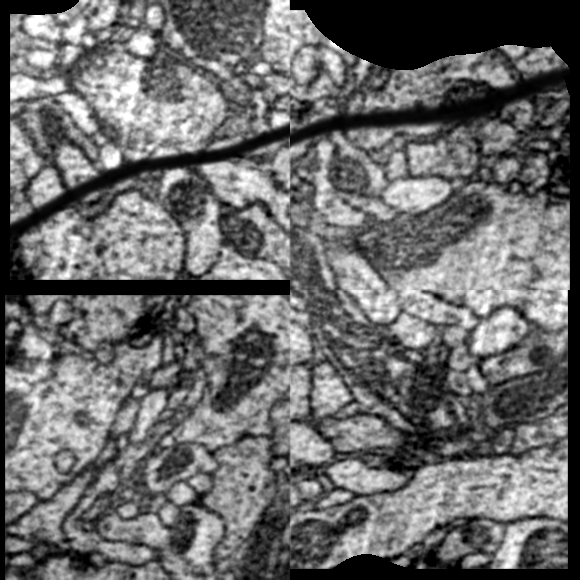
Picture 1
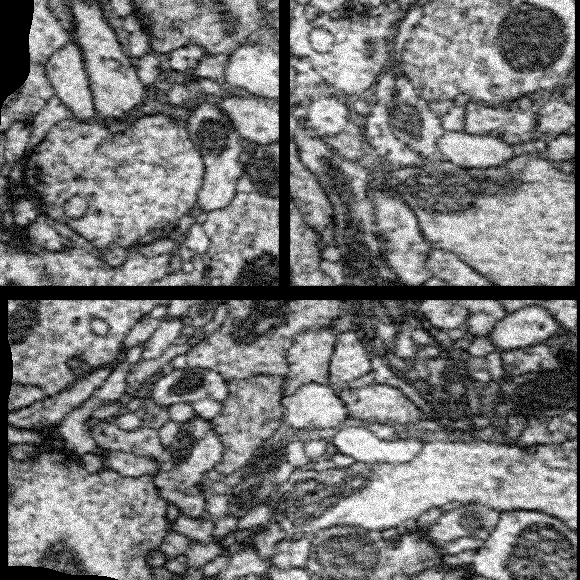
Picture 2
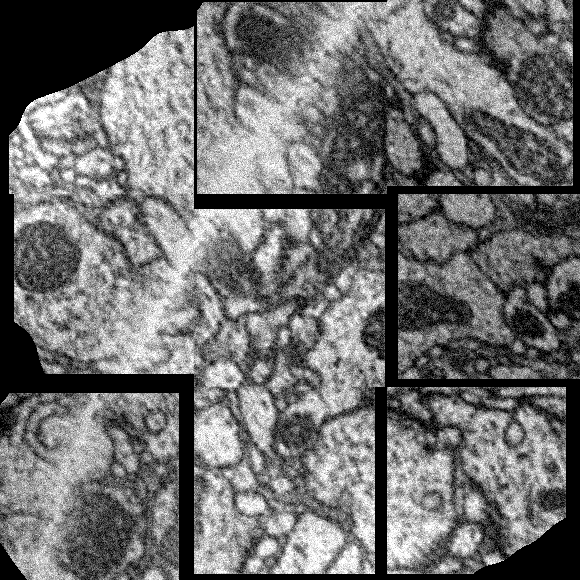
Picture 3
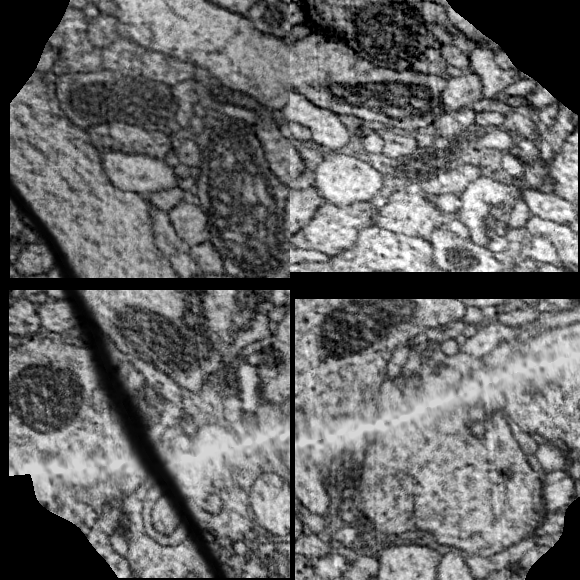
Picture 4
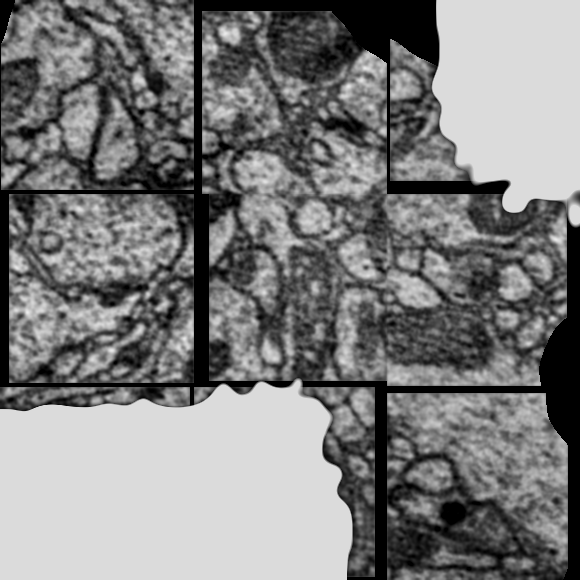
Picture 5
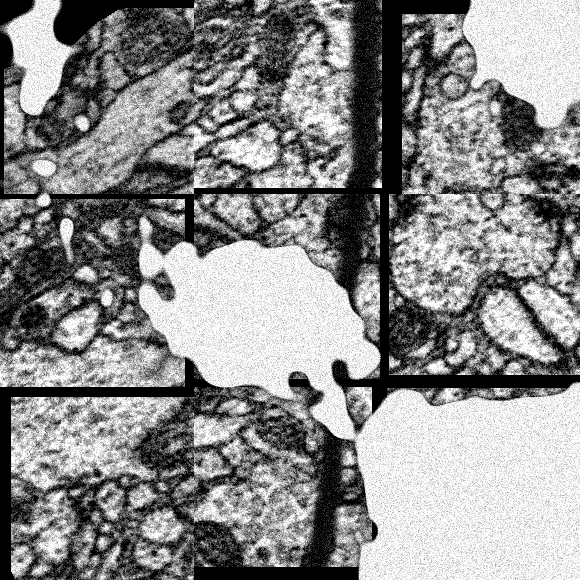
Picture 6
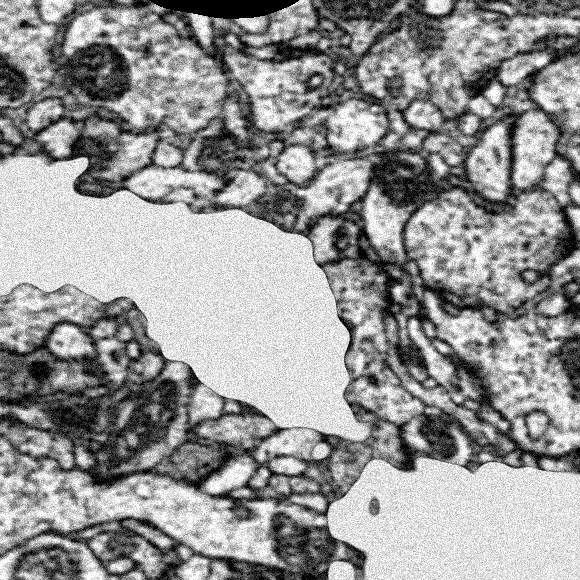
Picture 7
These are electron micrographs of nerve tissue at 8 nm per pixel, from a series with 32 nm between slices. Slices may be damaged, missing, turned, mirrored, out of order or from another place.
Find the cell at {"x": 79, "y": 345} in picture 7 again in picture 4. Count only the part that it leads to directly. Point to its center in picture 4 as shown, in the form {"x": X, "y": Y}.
{"x": 143, "y": 174}

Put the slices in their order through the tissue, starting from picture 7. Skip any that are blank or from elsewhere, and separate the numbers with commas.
7, 5, 6, 1, 2, 3, 4

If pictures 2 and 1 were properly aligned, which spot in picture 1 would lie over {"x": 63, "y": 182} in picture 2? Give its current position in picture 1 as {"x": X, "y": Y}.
{"x": 48, "y": 273}

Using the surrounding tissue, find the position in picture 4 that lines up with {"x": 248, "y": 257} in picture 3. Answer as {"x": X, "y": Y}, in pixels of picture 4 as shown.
{"x": 177, "y": 325}

